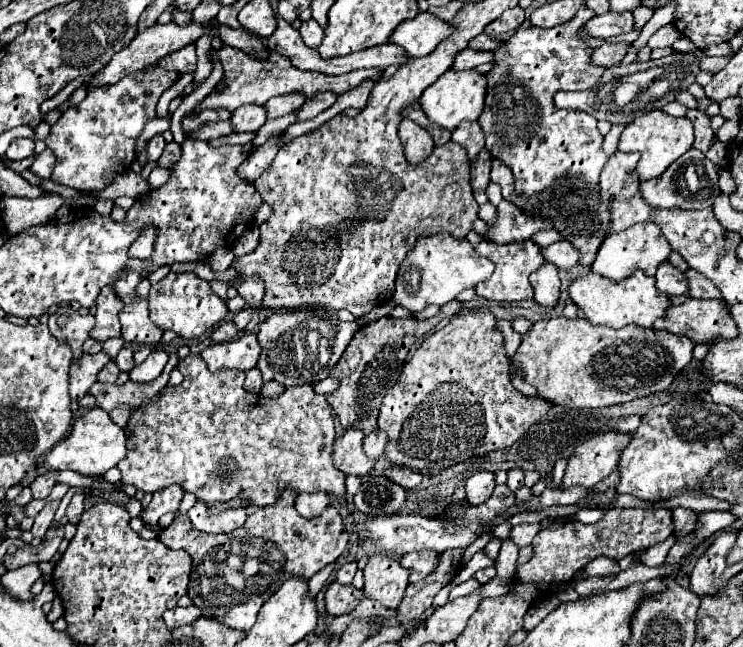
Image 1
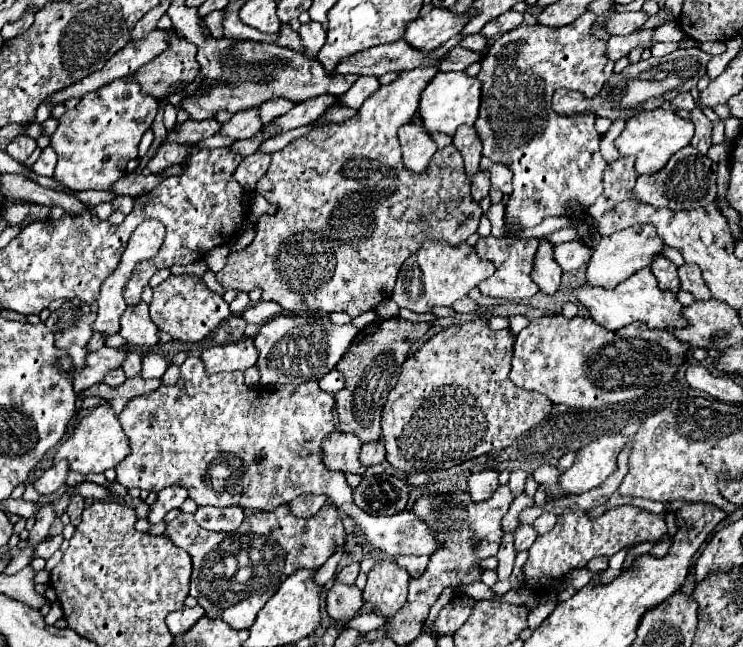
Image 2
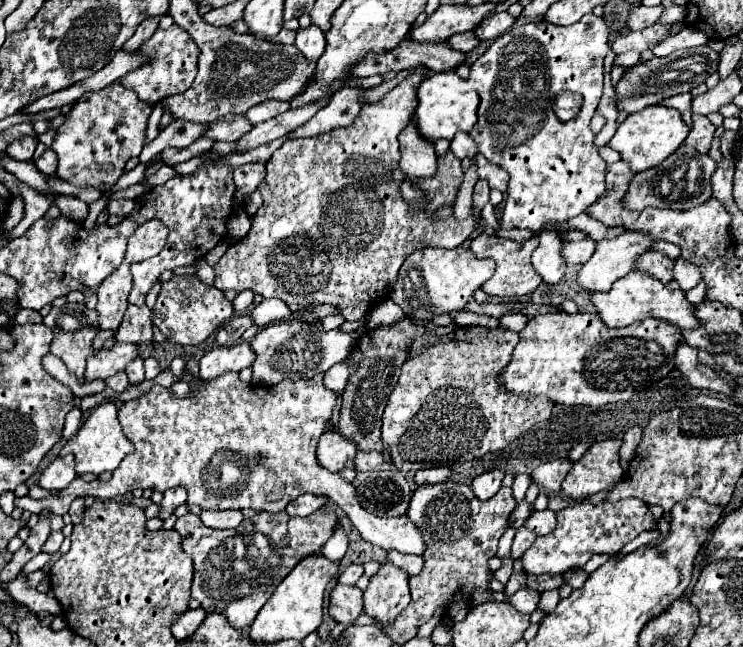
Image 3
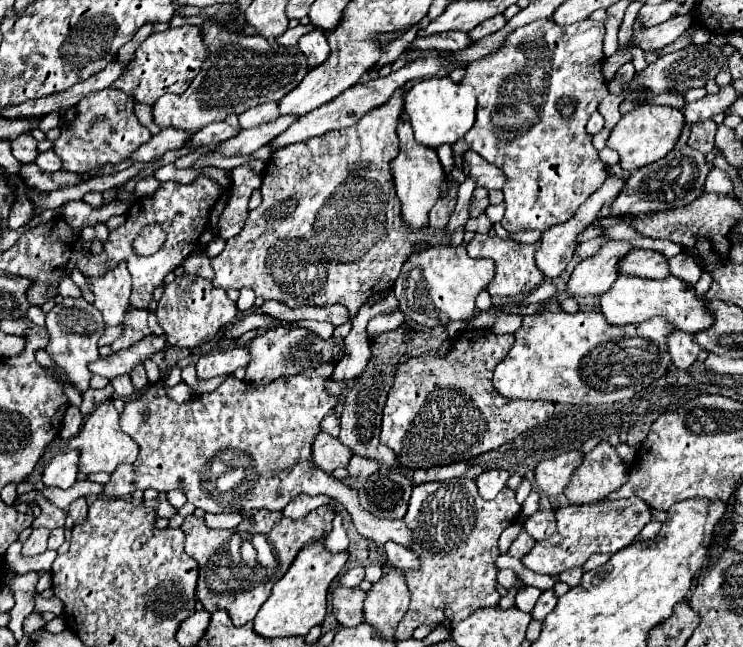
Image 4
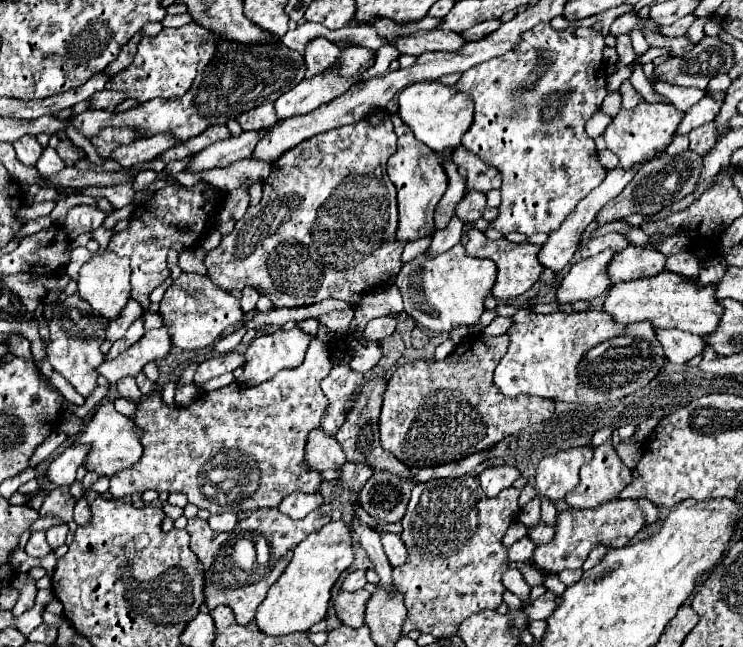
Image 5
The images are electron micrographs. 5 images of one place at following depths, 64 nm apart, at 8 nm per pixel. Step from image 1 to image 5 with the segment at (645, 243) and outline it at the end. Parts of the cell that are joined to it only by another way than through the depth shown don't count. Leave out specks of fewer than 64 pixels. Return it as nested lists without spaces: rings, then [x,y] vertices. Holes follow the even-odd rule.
[[[600,252],[598,256],[576,262],[562,284],[552,290],[556,302],[572,304],[576,300],[592,300],[600,296],[610,286],[606,266],[612,260],[612,254],[614,252]]]

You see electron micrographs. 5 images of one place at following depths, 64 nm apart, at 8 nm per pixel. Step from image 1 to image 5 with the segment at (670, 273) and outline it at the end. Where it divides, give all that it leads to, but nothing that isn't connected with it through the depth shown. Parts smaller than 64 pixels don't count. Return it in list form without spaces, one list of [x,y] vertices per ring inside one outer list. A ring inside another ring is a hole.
[[[630,246],[622,252],[618,252],[610,264],[608,264],[608,278],[612,284],[636,280],[644,276],[656,276],[664,270],[666,256],[658,250],[642,248],[642,246]]]

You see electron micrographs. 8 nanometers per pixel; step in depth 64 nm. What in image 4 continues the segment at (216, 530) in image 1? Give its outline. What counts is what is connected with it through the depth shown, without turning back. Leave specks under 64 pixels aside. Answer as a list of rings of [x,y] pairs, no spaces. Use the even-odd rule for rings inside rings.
[[[234,512],[234,514],[206,514],[204,520],[206,520],[206,524],[208,524],[210,528],[224,530],[224,528],[236,528],[236,526],[240,524],[242,516],[236,514],[236,512]]]

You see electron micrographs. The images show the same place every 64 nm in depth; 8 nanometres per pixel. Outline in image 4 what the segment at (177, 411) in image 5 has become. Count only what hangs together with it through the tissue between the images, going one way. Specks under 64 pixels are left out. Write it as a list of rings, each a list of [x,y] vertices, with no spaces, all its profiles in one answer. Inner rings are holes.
[[[320,354],[312,356],[312,366],[304,368],[296,376],[280,376],[264,386],[250,386],[234,376],[228,376],[226,382],[216,388],[214,392],[206,392],[194,396],[186,404],[172,402],[162,386],[150,386],[138,398],[128,400],[126,408],[120,418],[122,430],[136,440],[140,446],[138,460],[134,464],[122,464],[116,468],[110,482],[104,488],[108,498],[122,498],[132,494],[134,490],[148,490],[154,488],[158,492],[182,490],[188,496],[188,502],[204,512],[246,512],[246,510],[282,510],[290,498],[298,494],[326,494],[336,498],[344,504],[350,512],[356,530],[376,542],[386,544],[394,540],[402,546],[412,544],[410,530],[406,528],[404,520],[380,520],[366,512],[354,490],[344,486],[340,480],[334,480],[324,470],[316,468],[310,462],[310,444],[314,442],[316,432],[320,430],[322,418],[336,406],[336,400],[326,394],[324,380],[334,372],[334,364],[324,362]]]

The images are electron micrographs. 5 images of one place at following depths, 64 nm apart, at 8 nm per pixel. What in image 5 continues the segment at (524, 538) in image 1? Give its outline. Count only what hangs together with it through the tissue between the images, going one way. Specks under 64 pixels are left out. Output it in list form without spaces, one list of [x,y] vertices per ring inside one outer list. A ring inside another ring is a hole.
[[[524,536],[522,540],[518,540],[516,544],[512,544],[512,546],[508,548],[508,558],[510,558],[512,562],[522,562],[522,564],[528,564],[528,566],[534,568],[534,564],[532,564],[534,548],[536,548],[534,542],[532,542],[528,536]]]

